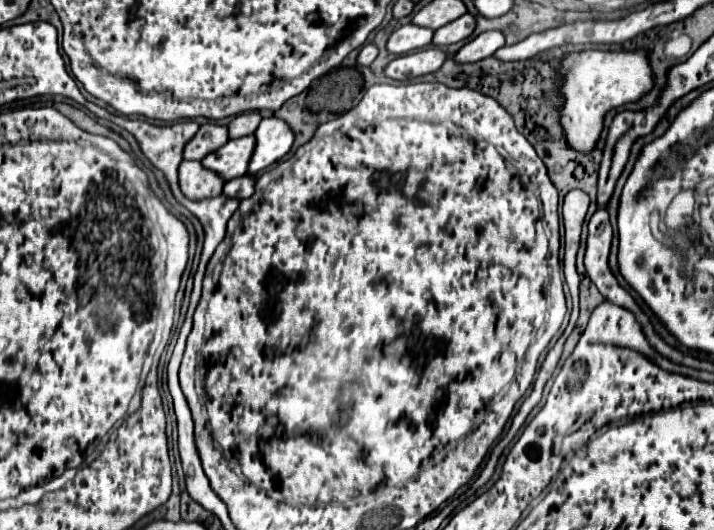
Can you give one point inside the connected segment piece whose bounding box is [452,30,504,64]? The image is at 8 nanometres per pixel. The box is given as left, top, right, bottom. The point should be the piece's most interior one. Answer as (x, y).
(485, 45)

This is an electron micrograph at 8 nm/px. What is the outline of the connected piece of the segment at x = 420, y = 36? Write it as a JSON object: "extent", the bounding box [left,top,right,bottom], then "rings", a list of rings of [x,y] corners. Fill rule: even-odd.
{"extent":[386,24,434,54],"rings":[[[406,24],[400,26],[396,32],[392,32],[392,36],[386,42],[386,50],[390,54],[408,54],[412,50],[424,48],[432,42],[432,34],[434,30],[430,28],[422,28],[422,26],[414,26],[414,24]]]}

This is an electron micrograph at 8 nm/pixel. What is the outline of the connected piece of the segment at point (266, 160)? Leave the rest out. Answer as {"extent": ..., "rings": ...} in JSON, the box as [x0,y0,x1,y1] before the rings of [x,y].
{"extent":[248,118,294,176],"rings":[[[262,118],[256,136],[256,154],[252,154],[252,162],[248,164],[248,176],[256,176],[274,162],[278,162],[292,146],[294,132],[280,118]]]}

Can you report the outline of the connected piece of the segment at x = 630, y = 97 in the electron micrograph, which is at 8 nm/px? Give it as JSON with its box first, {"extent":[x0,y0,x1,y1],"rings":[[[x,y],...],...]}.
{"extent":[560,50,652,152],"rings":[[[586,50],[578,54],[568,54],[562,60],[560,74],[564,74],[562,92],[566,98],[566,106],[562,110],[562,124],[566,130],[566,140],[576,150],[582,152],[590,152],[594,148],[602,130],[602,118],[610,108],[634,102],[652,88],[652,74],[644,50],[634,52]]]}

